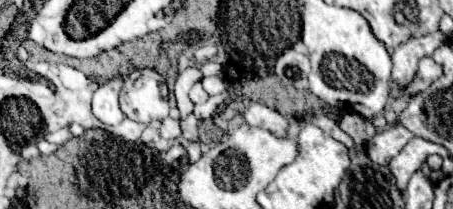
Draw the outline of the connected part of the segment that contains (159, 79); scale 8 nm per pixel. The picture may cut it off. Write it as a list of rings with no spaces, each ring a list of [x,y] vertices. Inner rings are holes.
[[[151,68],[133,70],[121,90],[119,106],[123,114],[135,122],[153,122],[169,116],[167,84],[163,76]]]

